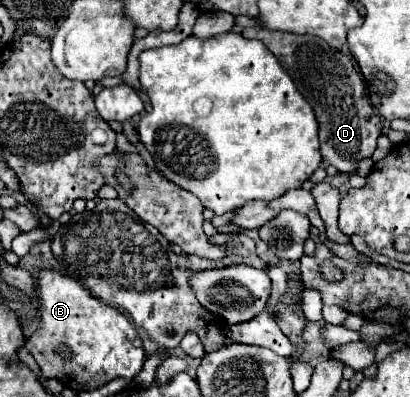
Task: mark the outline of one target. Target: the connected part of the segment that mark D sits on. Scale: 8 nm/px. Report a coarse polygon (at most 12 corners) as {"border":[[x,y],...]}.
{"border":[[256,29],[350,173],[382,127],[362,73],[320,37]]}

